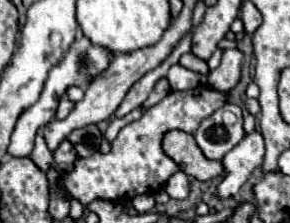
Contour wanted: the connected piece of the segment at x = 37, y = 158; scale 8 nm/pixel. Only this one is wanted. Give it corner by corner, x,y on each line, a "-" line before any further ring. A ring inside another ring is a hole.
40,132
36,134
36,146
34,146
30,158
32,158
34,164
36,164
38,168
42,168
42,170
48,170
48,168
54,164
52,152
48,150
48,146
46,146
46,142
44,142
44,136
42,136

